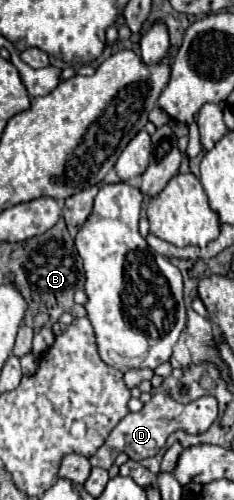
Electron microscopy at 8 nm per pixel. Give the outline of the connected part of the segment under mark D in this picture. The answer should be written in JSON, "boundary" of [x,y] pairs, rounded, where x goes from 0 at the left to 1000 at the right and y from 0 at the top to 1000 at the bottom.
{"boundary":[[[675,784],[650,792],[650,800],[632,808],[615,808],[615,816],[581,828],[538,828],[504,852],[470,864],[470,872],[453,876],[453,884],[419,896],[410,908],[385,912],[385,928],[393,932],[427,932],[427,936],[470,936],[496,920],[504,908],[538,904],[564,920],[615,920],[615,916],[641,916],[658,912],[692,892],[701,892],[701,880],[761,856],[812,864],[812,868],[846,868],[846,864],[880,864],[906,844],[923,840],[932,832],[932,804],[923,796],[906,792],[872,792],[872,796],[846,796],[838,804],[812,804],[812,808],[769,808],[752,800],[726,796],[726,788],[709,784]]]}

